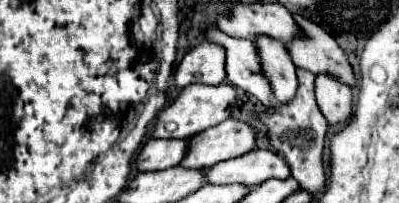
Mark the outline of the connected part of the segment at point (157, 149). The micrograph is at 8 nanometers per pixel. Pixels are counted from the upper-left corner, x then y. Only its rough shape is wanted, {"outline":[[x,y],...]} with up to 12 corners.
{"outline":[[150,139],[138,157],[140,171],[180,165],[186,139]]}

